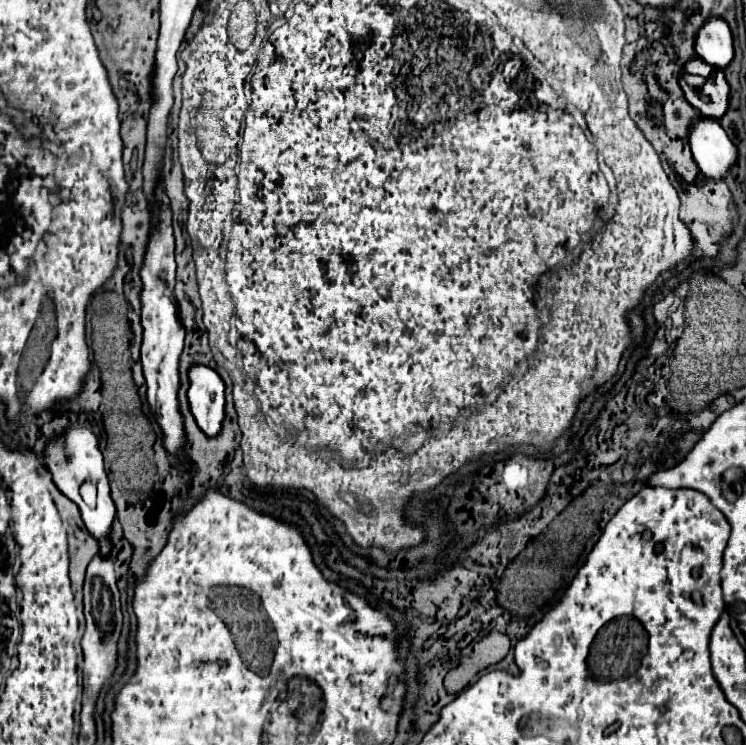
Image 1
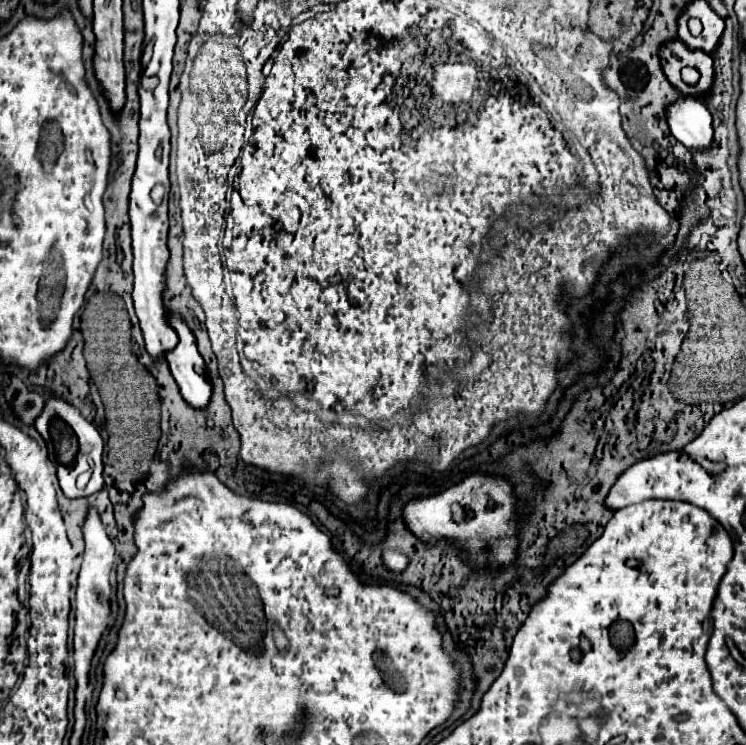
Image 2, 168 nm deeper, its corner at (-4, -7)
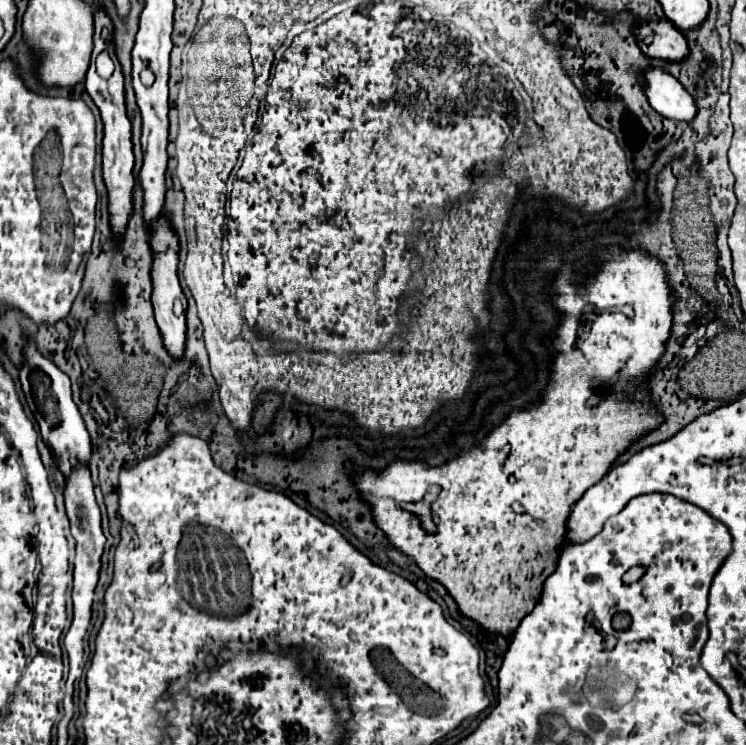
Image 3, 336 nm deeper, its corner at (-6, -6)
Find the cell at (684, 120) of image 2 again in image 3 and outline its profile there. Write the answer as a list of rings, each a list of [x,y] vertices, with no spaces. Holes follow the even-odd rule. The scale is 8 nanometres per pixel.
[[[649,68],[645,80],[639,82],[651,108],[665,118],[691,122],[697,114],[695,100],[687,90],[663,68]]]

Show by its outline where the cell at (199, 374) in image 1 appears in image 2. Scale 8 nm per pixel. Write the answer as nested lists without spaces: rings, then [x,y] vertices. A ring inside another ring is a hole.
[[[169,315],[169,323],[179,335],[177,347],[165,355],[169,369],[181,389],[183,399],[193,409],[205,409],[211,403],[213,387],[207,377],[203,357],[197,351],[195,335],[189,331],[189,327],[179,315]]]

